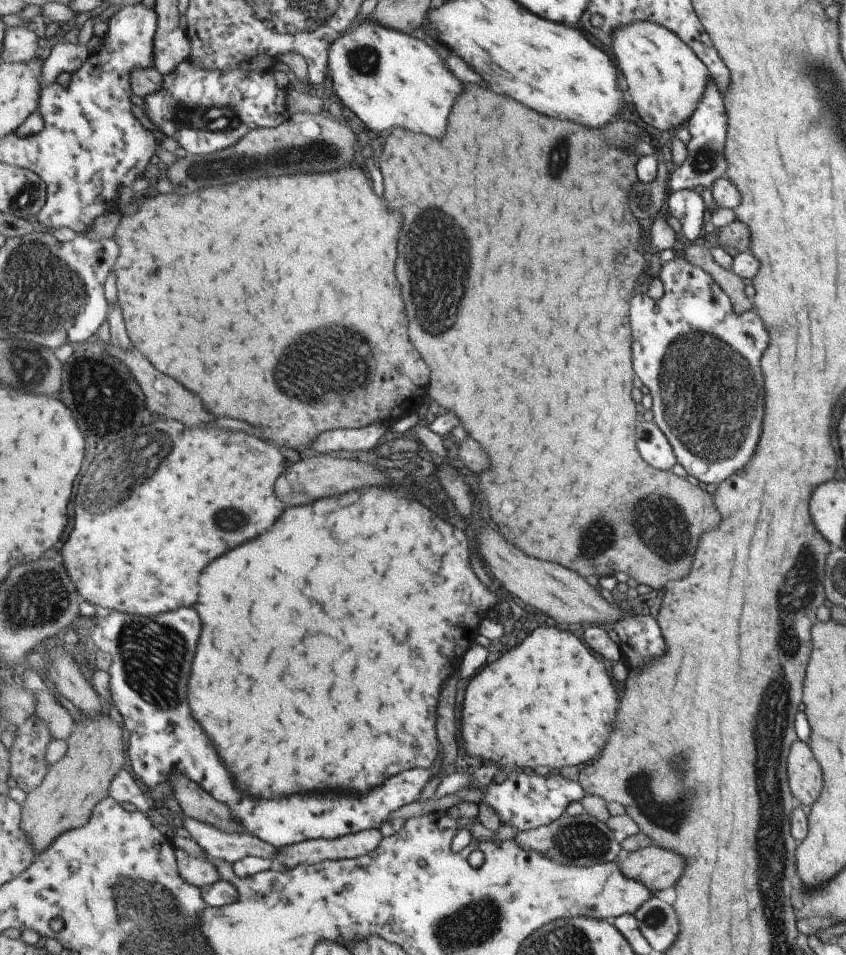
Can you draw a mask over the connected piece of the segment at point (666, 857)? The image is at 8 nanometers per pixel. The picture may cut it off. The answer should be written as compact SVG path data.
M651 846L631 853L619 866L628 877L649 884L653 892L661 888L671 888L685 870L685 862L671 850Z

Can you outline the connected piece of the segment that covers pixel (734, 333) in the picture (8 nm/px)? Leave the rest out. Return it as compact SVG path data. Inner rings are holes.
M672 259L666 263L658 263L661 268L658 270L658 278L663 286L663 294L655 300L647 294L637 296L637 300L633 300L633 358L635 358L635 372L639 374L639 378L643 380L643 384L651 388L651 396L653 405L651 409L654 413L654 421L660 428L660 431L666 436L667 442L671 445L677 464L685 469L686 474L693 476L699 482L705 484L719 484L721 480L725 480L727 476L731 476L733 472L741 472L757 446L759 440L759 432L761 432L761 418L763 418L763 380L761 380L761 370L759 370L759 358L763 354L763 350L767 348L767 332L763 322L759 320L757 314L753 312L744 312L737 314L731 306L727 295L713 282L713 279L701 268L689 264L683 259Z

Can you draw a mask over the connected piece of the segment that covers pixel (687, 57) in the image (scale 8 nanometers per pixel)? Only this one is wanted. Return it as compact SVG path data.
M639 21L624 25L614 33L611 50L626 80L632 102L649 128L674 133L679 126L689 122L697 112L709 74L676 33L655 23Z

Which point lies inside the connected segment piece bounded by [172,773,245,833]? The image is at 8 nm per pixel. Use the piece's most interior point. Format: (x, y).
(197, 803)

